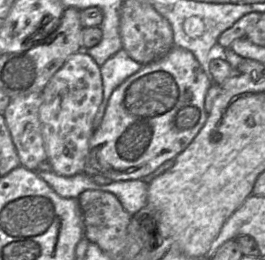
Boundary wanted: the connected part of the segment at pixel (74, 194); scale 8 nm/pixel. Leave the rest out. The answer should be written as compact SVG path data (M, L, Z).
M35 171L38 176L47 182L51 188L61 197L63 198L78 198L84 191L86 190L99 190L100 186L108 187L108 184L111 184L113 181L107 177L102 175L97 175L94 177L78 174L71 177L61 176L51 171Z

